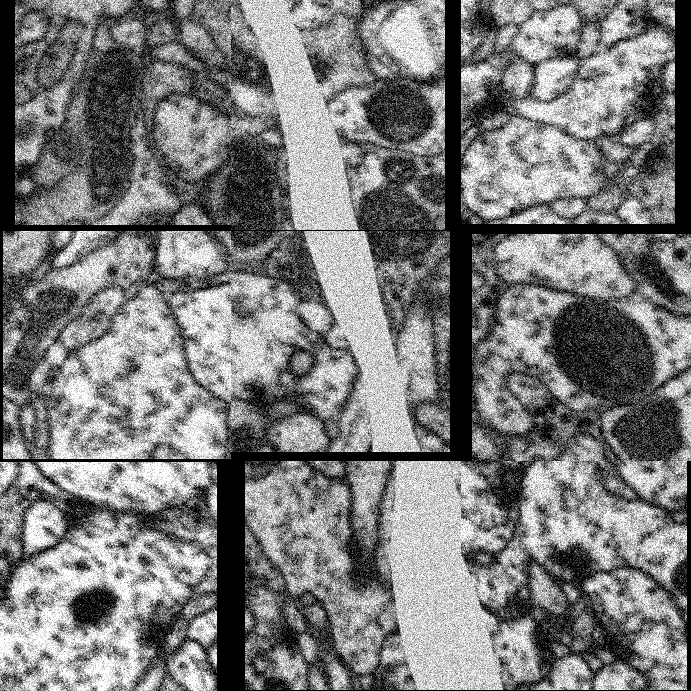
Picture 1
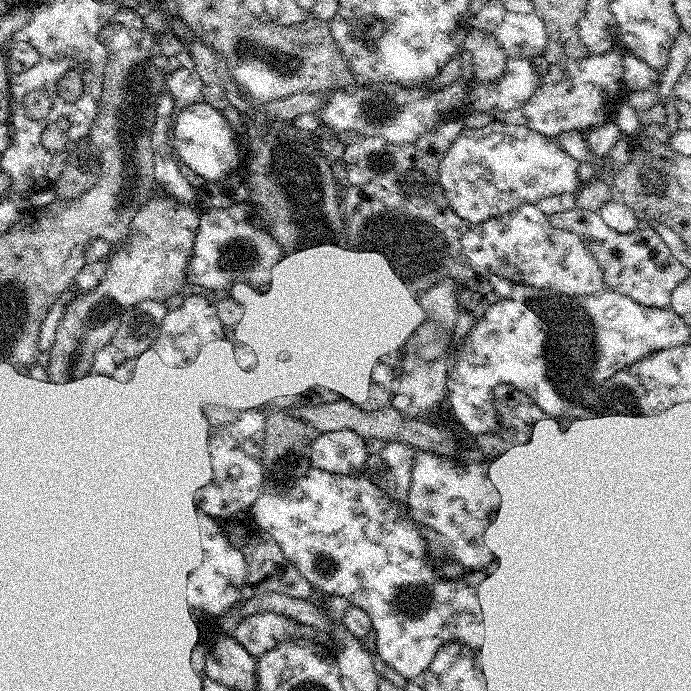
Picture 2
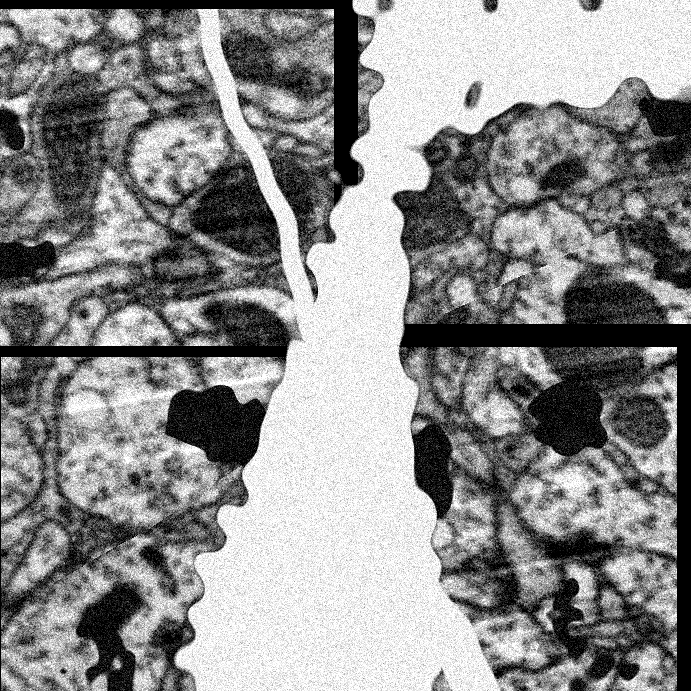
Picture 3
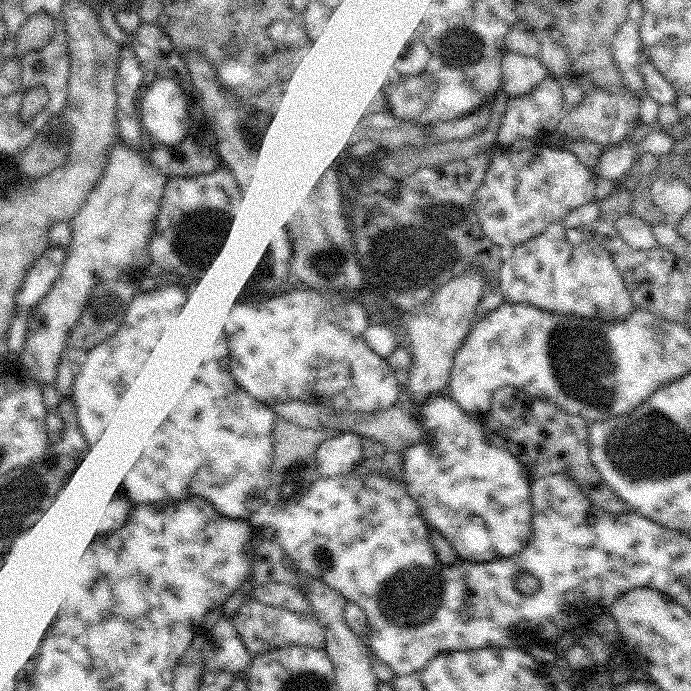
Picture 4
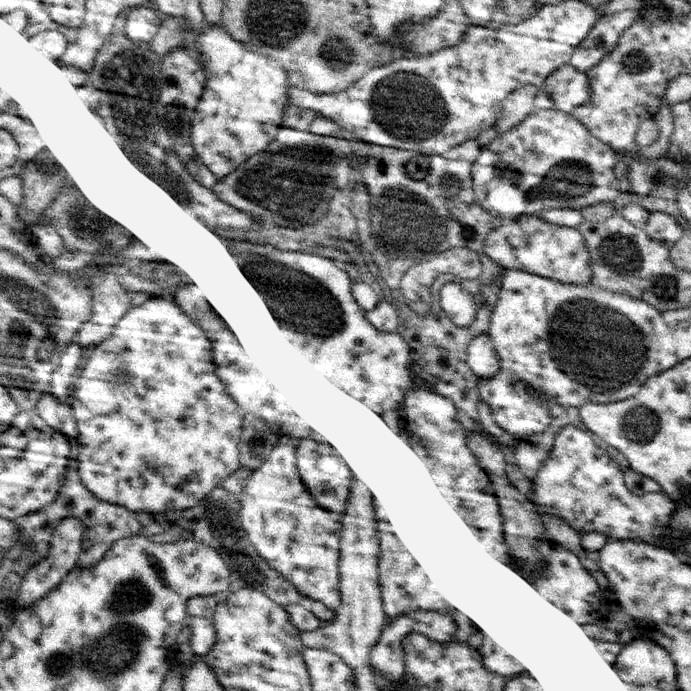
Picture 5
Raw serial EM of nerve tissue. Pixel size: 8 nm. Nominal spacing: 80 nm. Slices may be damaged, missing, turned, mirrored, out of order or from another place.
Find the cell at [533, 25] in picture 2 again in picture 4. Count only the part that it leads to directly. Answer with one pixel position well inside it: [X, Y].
[554, 55]

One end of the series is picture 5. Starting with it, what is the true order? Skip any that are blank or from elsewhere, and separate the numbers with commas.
5, 3, 1, 2, 4

